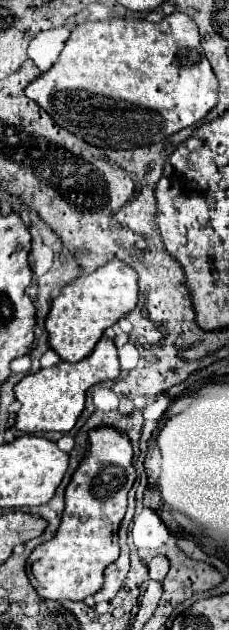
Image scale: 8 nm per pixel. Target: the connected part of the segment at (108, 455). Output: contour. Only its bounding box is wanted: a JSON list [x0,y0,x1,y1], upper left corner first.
[27,427,135,601]

